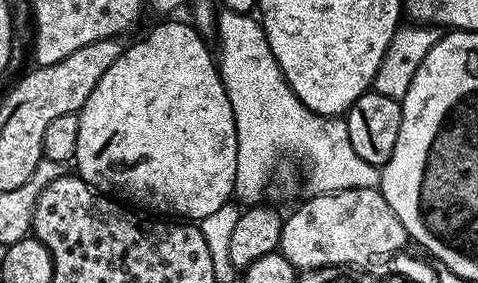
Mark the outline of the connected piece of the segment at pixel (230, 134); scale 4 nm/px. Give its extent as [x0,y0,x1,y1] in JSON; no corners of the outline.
[73,19,237,223]

